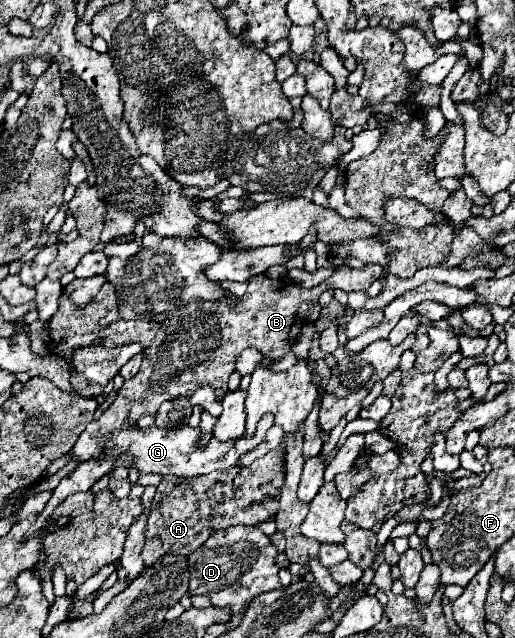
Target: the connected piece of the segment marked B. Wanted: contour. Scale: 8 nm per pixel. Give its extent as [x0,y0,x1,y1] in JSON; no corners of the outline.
[71,264,383,462]

